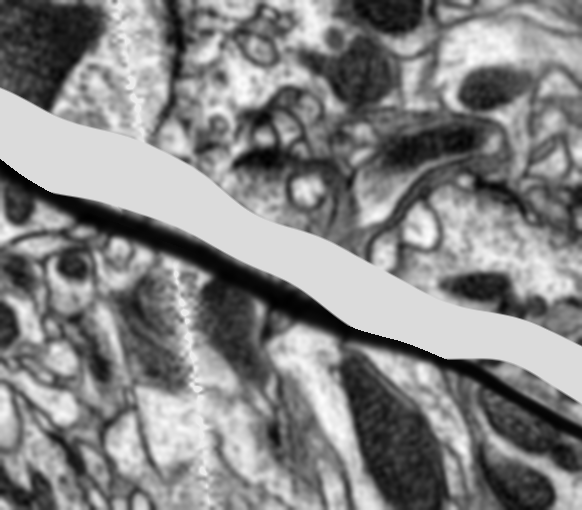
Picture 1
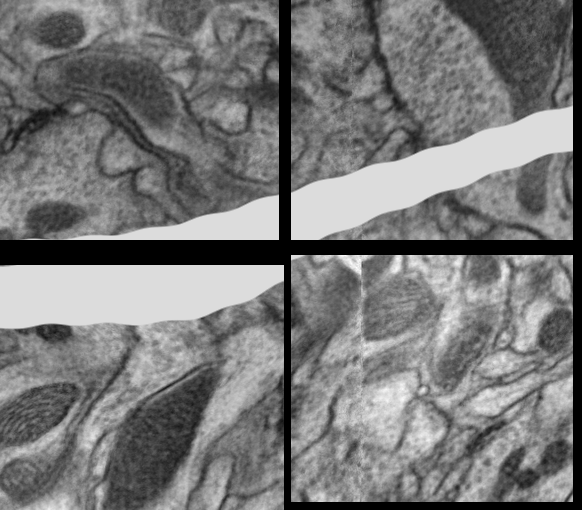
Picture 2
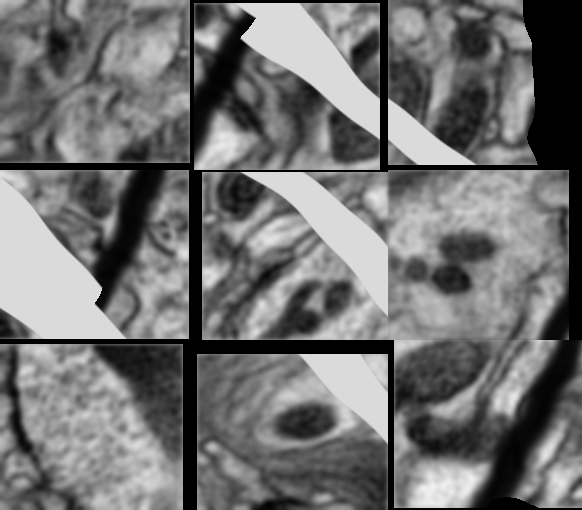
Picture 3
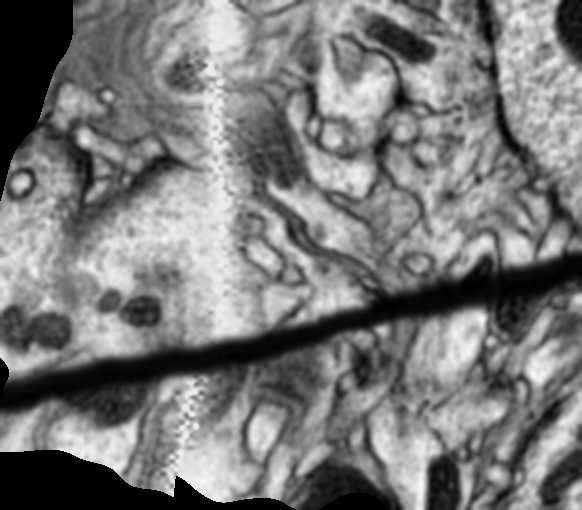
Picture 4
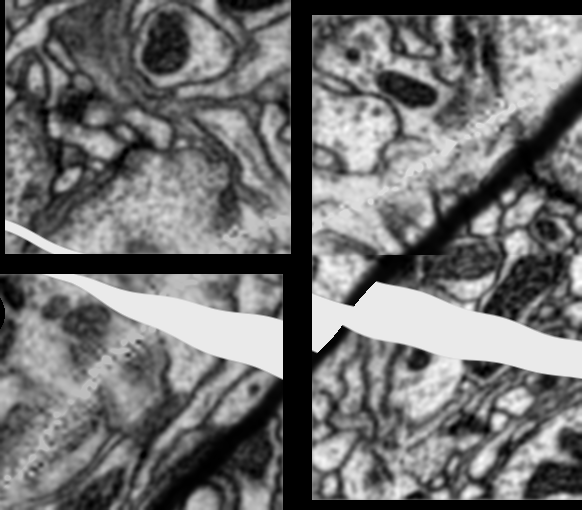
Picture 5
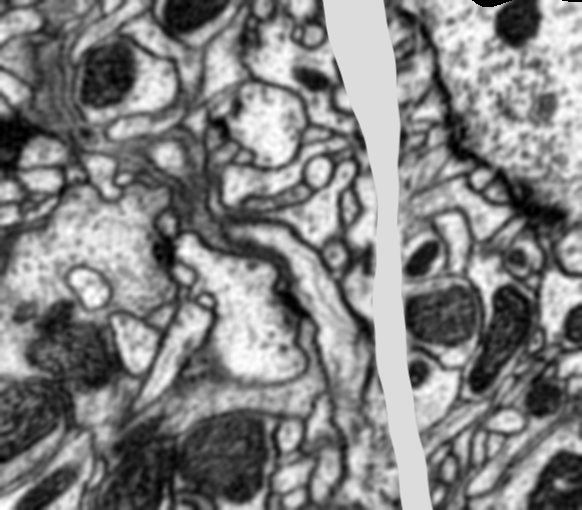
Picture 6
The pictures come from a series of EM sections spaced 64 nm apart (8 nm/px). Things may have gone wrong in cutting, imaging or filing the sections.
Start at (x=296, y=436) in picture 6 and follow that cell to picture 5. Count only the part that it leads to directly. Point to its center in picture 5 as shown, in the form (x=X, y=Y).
(x=320, y=405)

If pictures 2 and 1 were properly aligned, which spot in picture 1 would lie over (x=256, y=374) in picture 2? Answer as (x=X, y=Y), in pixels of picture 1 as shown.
(x=304, y=370)

